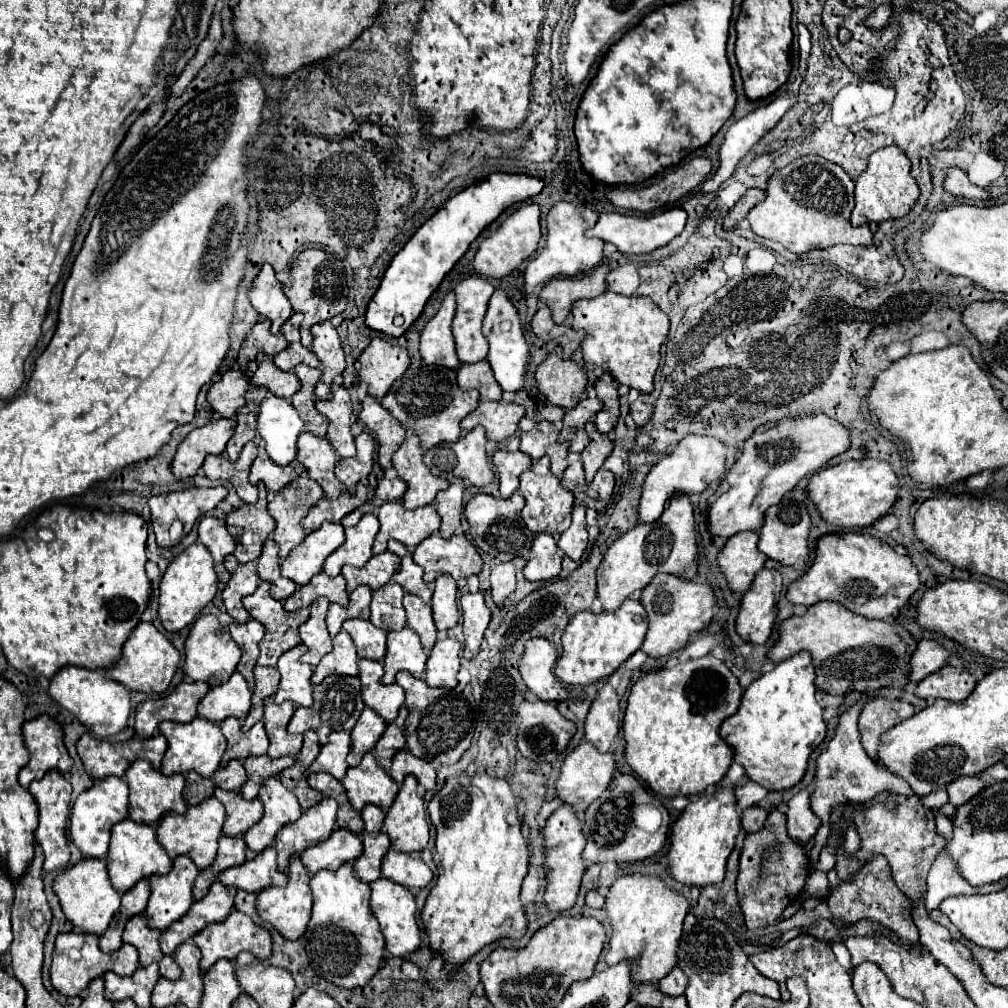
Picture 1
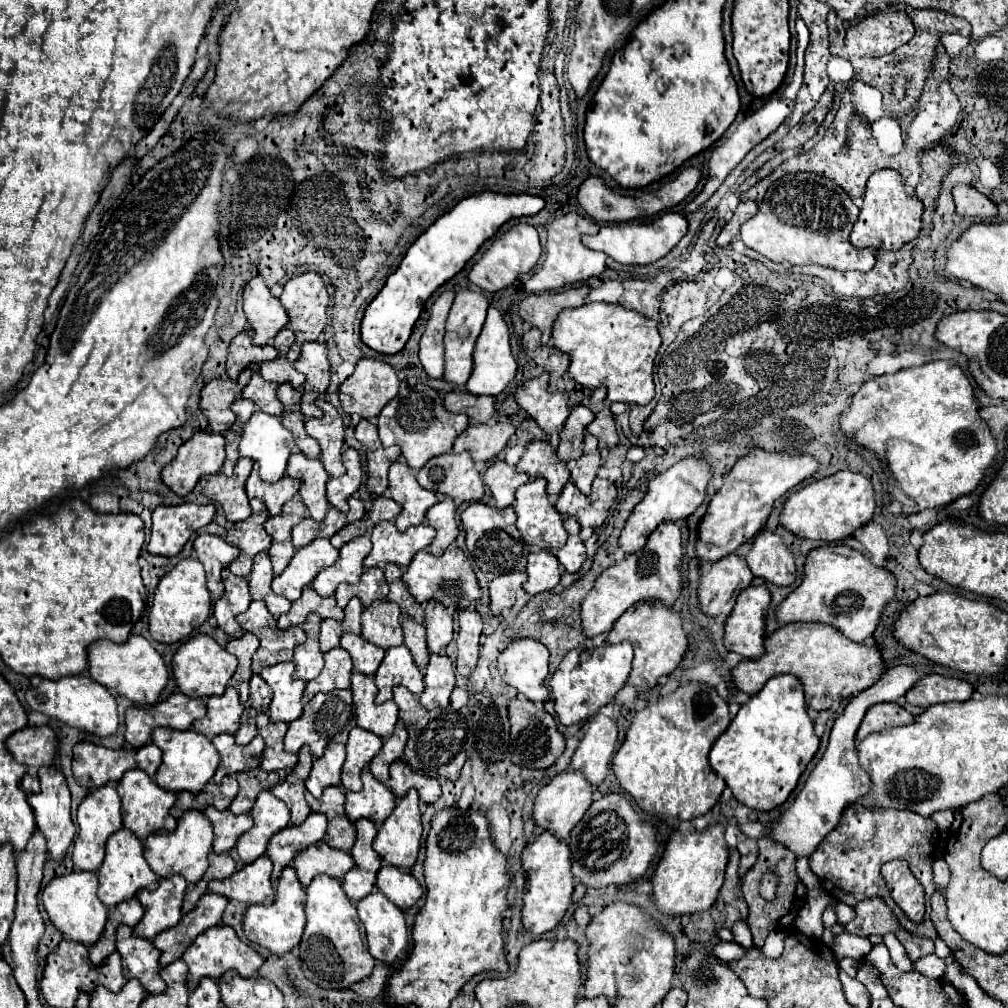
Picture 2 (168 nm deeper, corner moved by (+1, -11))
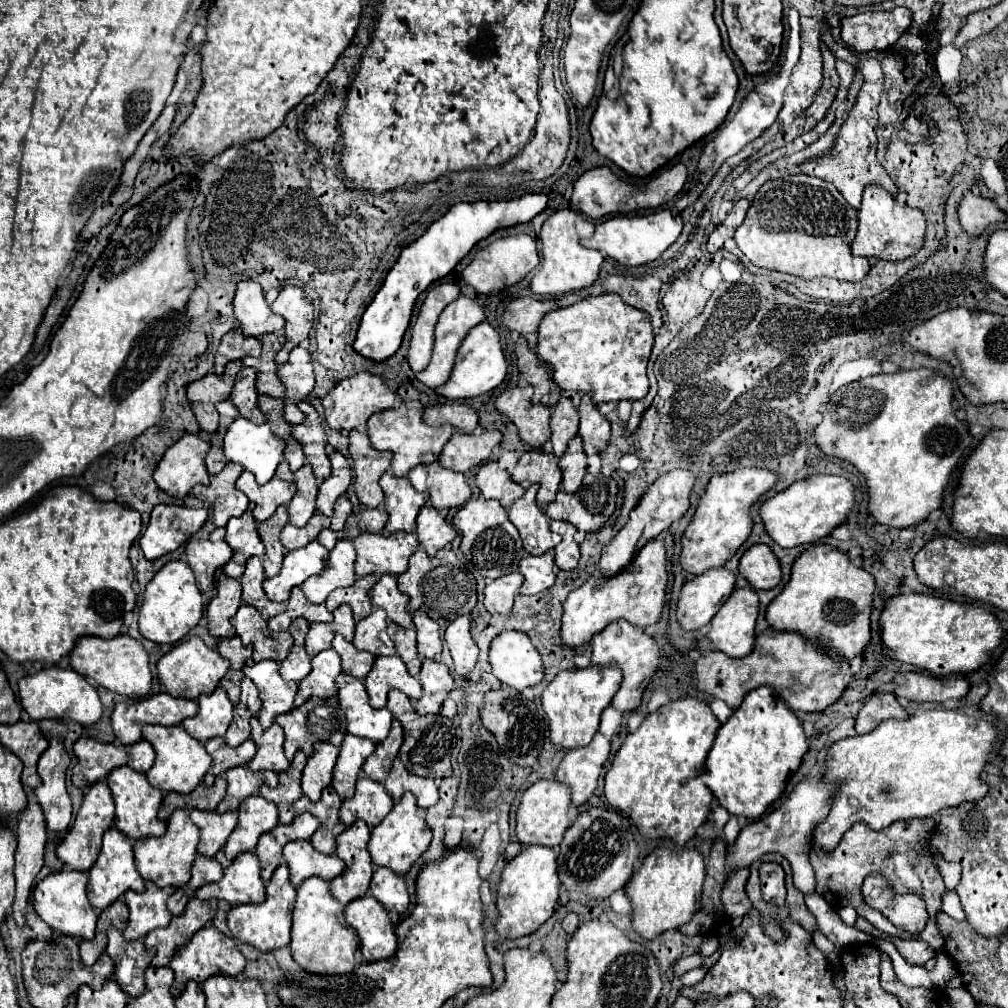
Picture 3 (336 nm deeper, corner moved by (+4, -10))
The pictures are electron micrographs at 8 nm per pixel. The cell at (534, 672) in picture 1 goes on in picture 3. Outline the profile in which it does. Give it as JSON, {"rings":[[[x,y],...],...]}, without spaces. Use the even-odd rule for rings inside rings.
{"rings":[[[519,631],[499,633],[489,647],[493,675],[509,687],[523,691],[543,679],[543,661],[529,637]]]}

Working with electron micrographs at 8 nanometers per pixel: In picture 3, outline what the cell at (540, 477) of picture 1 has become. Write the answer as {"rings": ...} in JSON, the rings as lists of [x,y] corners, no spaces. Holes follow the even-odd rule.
{"rings":[[[537,483],[529,485],[529,489],[523,493],[523,497],[517,499],[511,505],[511,509],[507,511],[509,521],[519,531],[523,549],[531,555],[543,555],[561,541],[561,535],[555,535],[549,531],[551,519],[535,503],[537,489],[539,489]]]}

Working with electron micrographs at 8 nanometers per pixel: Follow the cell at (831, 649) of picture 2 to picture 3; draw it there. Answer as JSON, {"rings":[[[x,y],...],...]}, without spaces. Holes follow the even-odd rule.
{"rings":[[[773,629],[757,635],[755,649],[741,659],[727,657],[721,651],[707,651],[695,661],[691,669],[691,683],[699,691],[725,701],[731,709],[737,709],[741,705],[745,693],[767,685],[795,713],[825,711],[825,707],[841,697],[851,679],[853,673],[849,669],[849,661],[845,661],[843,657],[833,659],[829,651],[821,649],[819,645],[815,645],[815,641],[809,641],[799,633],[779,633]]]}

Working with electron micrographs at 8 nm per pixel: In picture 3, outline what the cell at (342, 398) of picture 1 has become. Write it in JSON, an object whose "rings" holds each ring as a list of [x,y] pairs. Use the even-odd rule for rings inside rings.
{"rings":[[[301,401],[297,407],[305,413],[303,423],[293,427],[293,439],[303,445],[303,453],[307,463],[313,467],[313,475],[323,481],[331,475],[331,463],[327,459],[325,447],[327,447],[327,437],[325,437],[325,427],[317,415],[317,411],[307,403]]]}

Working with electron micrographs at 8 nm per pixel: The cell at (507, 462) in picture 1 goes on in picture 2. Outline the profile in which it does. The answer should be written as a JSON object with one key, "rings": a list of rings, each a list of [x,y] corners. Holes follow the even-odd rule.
{"rings":[[[496,460],[484,474],[484,484],[490,488],[498,508],[506,508],[514,504],[516,488],[526,482],[528,482],[528,474],[522,474],[516,470],[516,466],[510,466],[500,460]]]}

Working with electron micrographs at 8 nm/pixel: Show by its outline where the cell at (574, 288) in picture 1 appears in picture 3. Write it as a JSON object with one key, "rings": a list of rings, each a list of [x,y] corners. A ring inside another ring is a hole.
{"rings":[[[519,297],[507,305],[503,313],[503,323],[511,331],[517,331],[521,337],[525,337],[531,351],[537,351],[539,321],[543,319],[547,311],[553,311],[553,309],[557,309],[553,299],[539,301],[533,297]]]}

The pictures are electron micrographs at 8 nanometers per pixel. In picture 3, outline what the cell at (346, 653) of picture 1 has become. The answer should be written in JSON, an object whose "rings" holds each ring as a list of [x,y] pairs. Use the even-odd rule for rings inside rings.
{"rings":[[[333,649],[321,651],[311,659],[311,673],[299,683],[295,707],[303,705],[309,697],[329,699],[335,695],[335,677],[341,673],[341,659]]]}

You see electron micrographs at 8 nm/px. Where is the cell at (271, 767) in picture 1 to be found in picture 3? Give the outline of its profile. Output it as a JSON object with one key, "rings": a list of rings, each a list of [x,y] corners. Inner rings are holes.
{"rings":[[[233,767],[233,771],[225,773],[225,781],[227,781],[227,793],[215,809],[215,811],[221,811],[221,813],[235,811],[245,797],[251,797],[263,785],[275,787],[277,785],[277,773],[273,773],[273,771],[253,773],[247,767]]]}

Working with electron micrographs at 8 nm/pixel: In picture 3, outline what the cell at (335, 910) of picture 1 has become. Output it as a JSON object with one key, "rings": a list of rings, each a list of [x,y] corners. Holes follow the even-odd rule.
{"rings":[[[309,877],[305,879],[305,883],[301,883],[301,887],[297,887],[289,947],[293,959],[309,973],[341,975],[351,973],[353,967],[363,963],[359,939],[355,931],[349,929],[349,925],[345,923],[343,905],[337,899],[333,899],[327,881]]]}

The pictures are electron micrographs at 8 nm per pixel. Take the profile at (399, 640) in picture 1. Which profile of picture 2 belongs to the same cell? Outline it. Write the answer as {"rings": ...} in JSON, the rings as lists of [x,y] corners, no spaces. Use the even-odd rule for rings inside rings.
{"rings":[[[404,644],[386,650],[386,656],[384,656],[378,672],[374,674],[374,682],[378,686],[376,704],[392,700],[394,686],[406,686],[412,694],[422,694],[422,690],[424,690],[422,678],[424,676],[420,672],[420,668],[416,668],[412,654],[408,652],[408,648]]]}

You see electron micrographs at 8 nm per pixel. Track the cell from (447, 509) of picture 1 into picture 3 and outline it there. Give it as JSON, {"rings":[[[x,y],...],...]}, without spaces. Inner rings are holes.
{"rings":[[[431,505],[421,507],[419,517],[417,517],[417,531],[415,533],[417,533],[419,545],[427,551],[429,557],[433,557],[445,545],[449,545],[457,535],[455,529]]]}

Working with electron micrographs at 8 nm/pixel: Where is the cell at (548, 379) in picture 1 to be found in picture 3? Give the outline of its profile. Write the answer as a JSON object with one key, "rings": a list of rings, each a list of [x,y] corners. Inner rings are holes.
{"rings":[[[513,387],[501,393],[495,401],[495,409],[511,419],[519,431],[519,439],[529,445],[531,449],[541,449],[543,443],[549,439],[549,407],[531,403],[533,387]]]}

